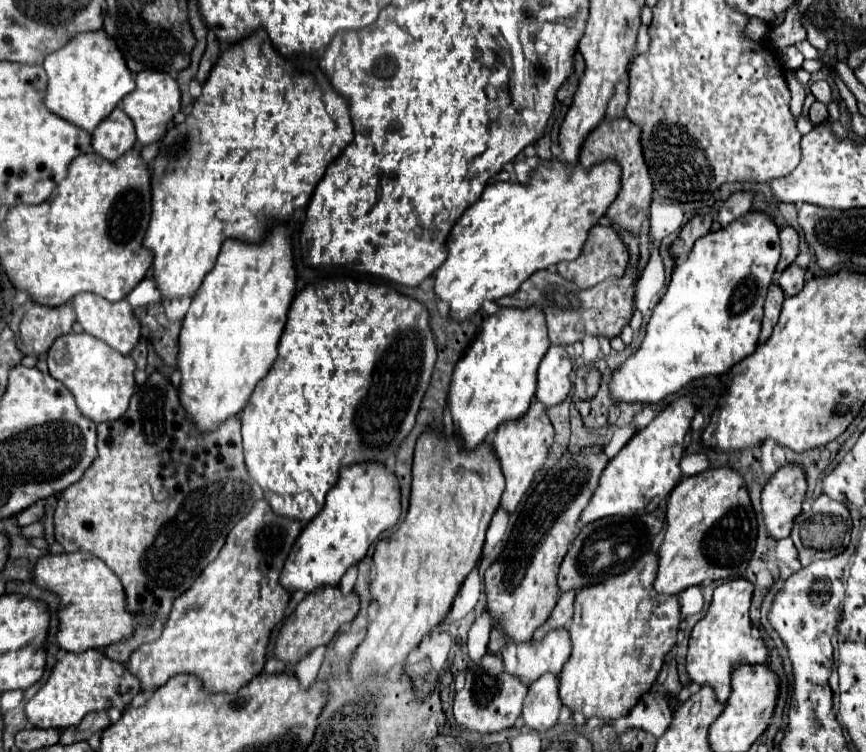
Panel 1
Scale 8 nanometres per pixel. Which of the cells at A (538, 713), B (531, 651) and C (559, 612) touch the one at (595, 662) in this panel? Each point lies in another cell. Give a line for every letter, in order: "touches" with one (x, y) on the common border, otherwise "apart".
A: touches (559, 692)
B: touches (570, 651)
C: touches (573, 609)

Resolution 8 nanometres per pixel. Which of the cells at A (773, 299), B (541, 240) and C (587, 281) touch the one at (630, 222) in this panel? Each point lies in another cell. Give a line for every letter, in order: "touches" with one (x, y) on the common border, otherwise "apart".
A: apart
B: touches (619, 178)
C: touches (617, 228)

